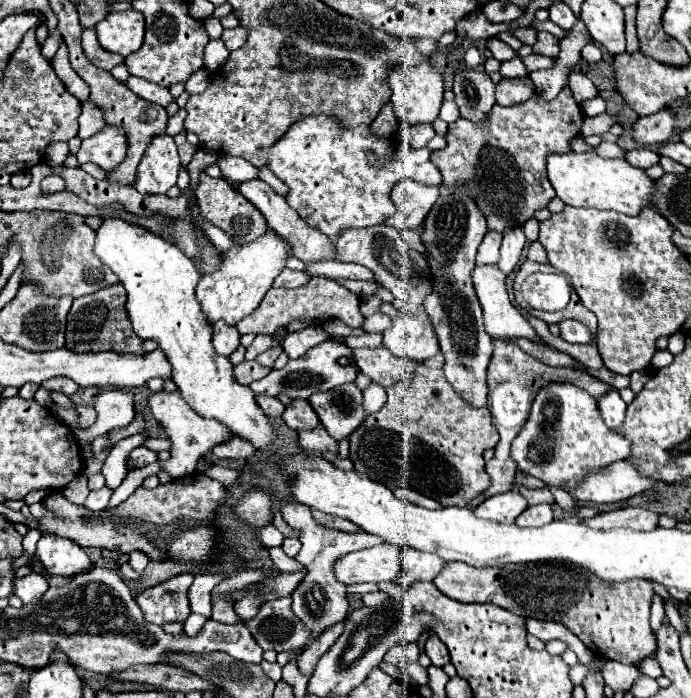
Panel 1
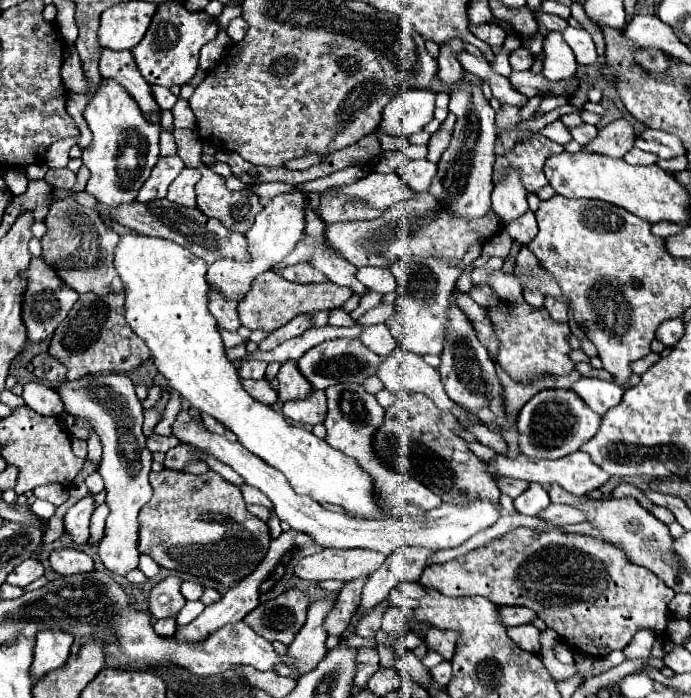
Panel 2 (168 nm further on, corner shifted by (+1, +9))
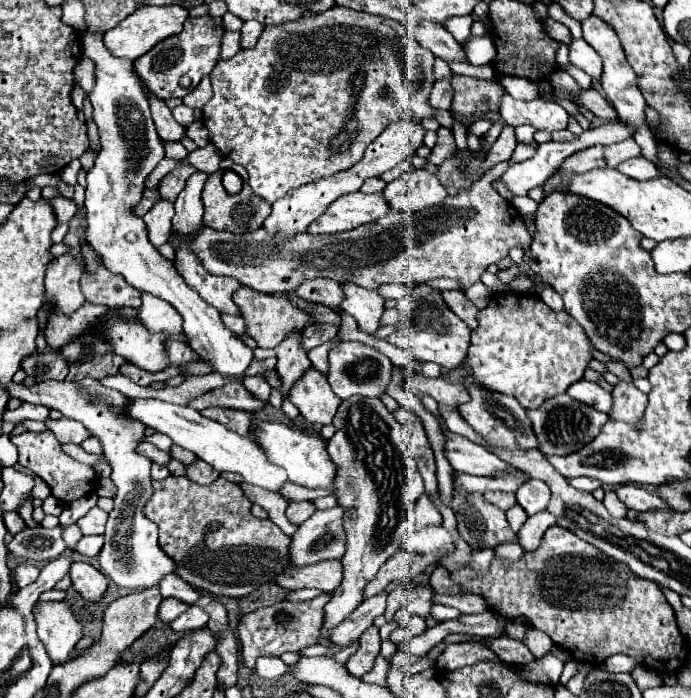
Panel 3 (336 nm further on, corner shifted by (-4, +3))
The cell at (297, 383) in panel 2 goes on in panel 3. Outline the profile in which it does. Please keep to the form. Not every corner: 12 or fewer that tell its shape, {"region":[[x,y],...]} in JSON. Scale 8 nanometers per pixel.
{"region":[[292,333],[276,347],[276,373],[288,395],[312,367]]}

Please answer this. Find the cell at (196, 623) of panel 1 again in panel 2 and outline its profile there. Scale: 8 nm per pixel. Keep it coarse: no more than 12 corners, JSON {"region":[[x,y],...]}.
{"region":[[187,601],[175,621],[187,625],[201,615],[205,605],[201,601]]}

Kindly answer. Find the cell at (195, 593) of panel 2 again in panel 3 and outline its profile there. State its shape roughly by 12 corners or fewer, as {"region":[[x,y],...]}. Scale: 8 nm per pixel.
{"region":[[174,573],[162,577],[162,597],[192,605],[200,597],[194,587],[186,585]]}

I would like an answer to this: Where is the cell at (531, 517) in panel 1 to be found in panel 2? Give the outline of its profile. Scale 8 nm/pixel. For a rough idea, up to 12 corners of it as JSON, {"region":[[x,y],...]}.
{"region":[[529,483],[515,499],[523,515],[537,515],[549,505],[543,485]]}

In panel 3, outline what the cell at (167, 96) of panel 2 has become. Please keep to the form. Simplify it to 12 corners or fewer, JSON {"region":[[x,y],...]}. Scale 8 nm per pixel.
{"region":[[174,107],[172,115],[180,125],[188,127],[194,121],[192,109]]}

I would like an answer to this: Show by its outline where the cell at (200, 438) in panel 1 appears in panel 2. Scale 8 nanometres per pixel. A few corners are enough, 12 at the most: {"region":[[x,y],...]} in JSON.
{"region":[[107,503],[91,515],[91,539],[97,543],[103,537]]}

